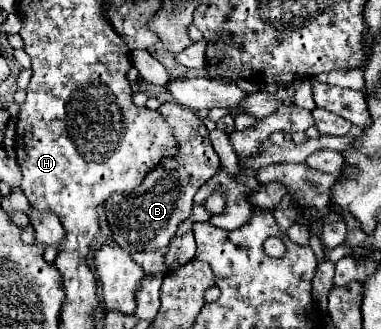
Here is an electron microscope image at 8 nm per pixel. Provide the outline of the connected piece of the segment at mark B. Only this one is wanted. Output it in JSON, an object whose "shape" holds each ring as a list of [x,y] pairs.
{"shape":[[[172,103],[172,105],[160,105],[160,113],[176,133],[176,139],[180,143],[180,155],[176,159],[166,161],[158,169],[150,171],[148,177],[144,177],[142,185],[130,191],[126,201],[104,203],[104,213],[112,229],[112,237],[116,245],[120,249],[126,249],[128,253],[160,251],[168,247],[180,223],[192,215],[196,191],[220,169],[220,157],[212,149],[208,129],[194,111]]]}

